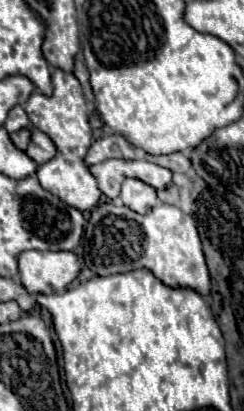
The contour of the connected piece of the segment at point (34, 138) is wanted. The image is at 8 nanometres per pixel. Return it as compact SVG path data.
M29 128L29 130L31 130L31 142L29 142L29 148L25 150L27 156L33 158L39 164L49 162L57 154L57 148L55 148L53 140L37 128Z

